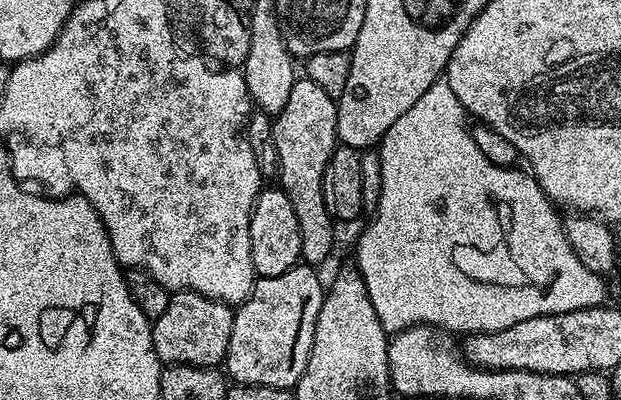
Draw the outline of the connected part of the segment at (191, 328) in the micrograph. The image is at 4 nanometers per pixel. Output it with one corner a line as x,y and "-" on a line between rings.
174,291
167,301
163,317
152,320
155,353
162,364
195,365
220,368
231,341
234,308
194,291

